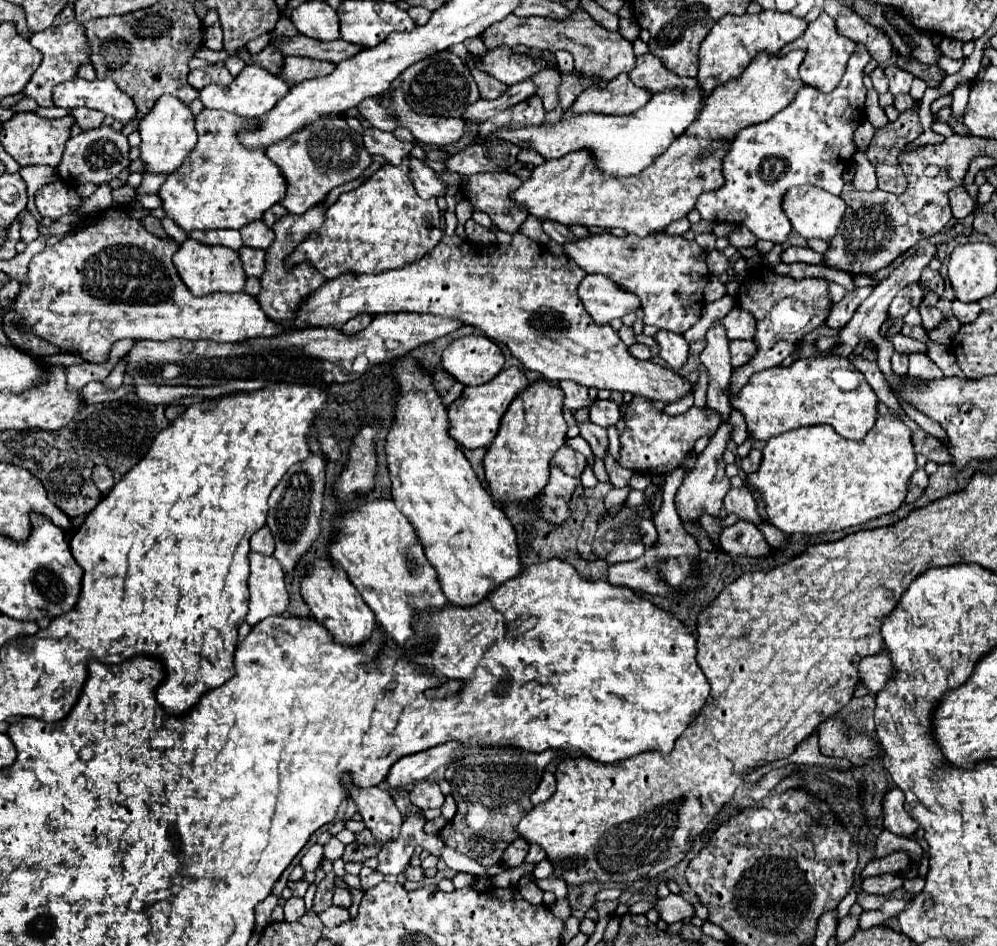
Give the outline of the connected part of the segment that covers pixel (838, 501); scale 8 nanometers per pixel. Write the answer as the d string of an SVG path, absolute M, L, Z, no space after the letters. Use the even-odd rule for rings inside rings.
M878 415L874 431L870 431L862 441L848 441L840 437L830 425L814 425L800 427L798 431L788 431L786 435L770 439L762 455L764 457L758 471L750 473L746 479L766 503L768 523L778 527L786 535L820 535L828 531L842 531L846 527L862 525L870 519L892 513L902 505L908 479L916 471L910 429L902 419L888 415Z

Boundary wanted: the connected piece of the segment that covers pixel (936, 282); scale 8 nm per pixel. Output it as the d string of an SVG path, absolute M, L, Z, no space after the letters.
M926 267L926 269L922 271L920 283L922 283L930 293L936 293L938 297L944 293L944 279L940 277L938 271L932 271L930 267Z

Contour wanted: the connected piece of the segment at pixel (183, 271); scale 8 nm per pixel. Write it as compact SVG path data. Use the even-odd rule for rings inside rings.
M186 239L180 249L174 253L174 265L176 271L180 275L180 279L186 283L186 287L196 295L208 295L208 293L236 293L244 289L244 281L246 281L246 273L242 269L242 263L238 259L238 253L234 249L228 247L210 247L204 243L198 243L196 239Z

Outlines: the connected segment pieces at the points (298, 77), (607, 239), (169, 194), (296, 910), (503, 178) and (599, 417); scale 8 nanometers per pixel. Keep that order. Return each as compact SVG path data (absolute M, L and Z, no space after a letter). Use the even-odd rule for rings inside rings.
M284 57L282 71L278 73L278 77L294 85L306 79L328 75L332 69L334 69L334 63L330 61L318 61L318 59L308 59L308 57Z
M610 231L576 237L564 243L564 253L572 257L584 271L602 273L642 301L644 325L654 325L672 333L684 333L692 327L704 307L702 291L710 279L706 267L706 251L696 241L686 241L682 235L656 233L648 237L626 235L616 237Z
M204 109L200 115L196 115L198 143L194 151L184 159L182 167L174 175L168 175L158 191L166 217L170 217L184 233L212 231L212 229L240 229L254 219L262 219L262 213L284 197L286 179L280 173L280 169L266 157L264 149L256 151L246 149L236 139L238 131L254 127L254 123L256 119L242 119L238 115L230 115L226 111L216 111L216 109Z
M290 897L284 905L284 915L286 915L286 921L298 921L302 915L304 915L306 907L304 907L304 899L300 897Z
M496 171L462 177L460 191L476 211L484 211L492 223L508 233L518 231L526 219L526 209L514 203L512 193L522 185L516 173Z
M596 399L590 405L590 421L600 427L610 427L620 419L620 407L610 399Z

